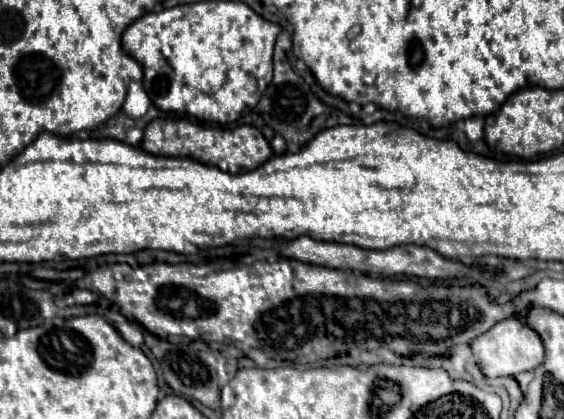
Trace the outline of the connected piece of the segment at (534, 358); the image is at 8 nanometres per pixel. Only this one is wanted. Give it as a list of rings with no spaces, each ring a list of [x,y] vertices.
[[[522,309],[518,315],[506,317],[498,321],[488,333],[482,333],[472,341],[472,351],[480,359],[480,367],[486,377],[500,377],[500,375],[516,375],[520,371],[536,369],[540,361],[544,361],[544,343],[540,335],[526,325],[528,309]]]

